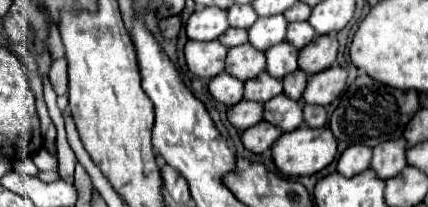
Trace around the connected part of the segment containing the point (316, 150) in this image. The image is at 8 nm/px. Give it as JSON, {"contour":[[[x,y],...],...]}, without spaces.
{"contour":[[[306,125],[282,133],[272,145],[272,159],[286,177],[314,175],[328,167],[336,157],[336,139],[332,131],[308,129]]]}

